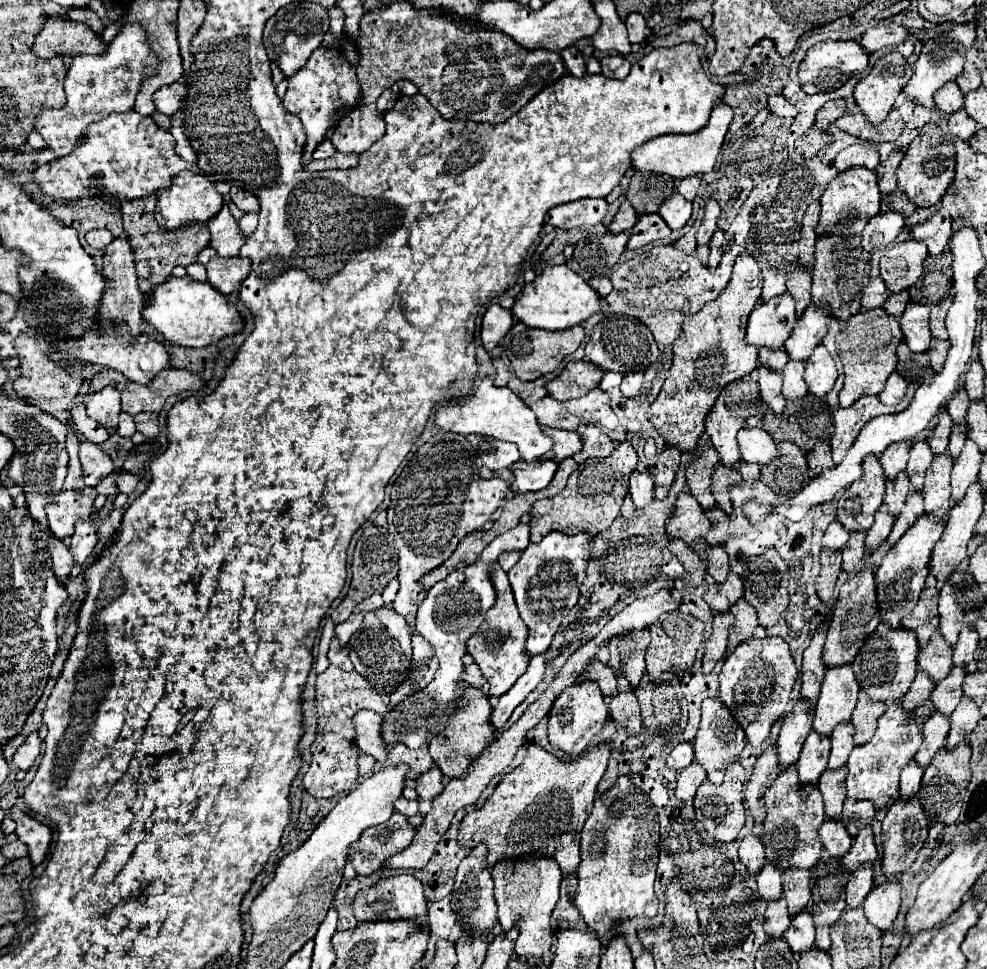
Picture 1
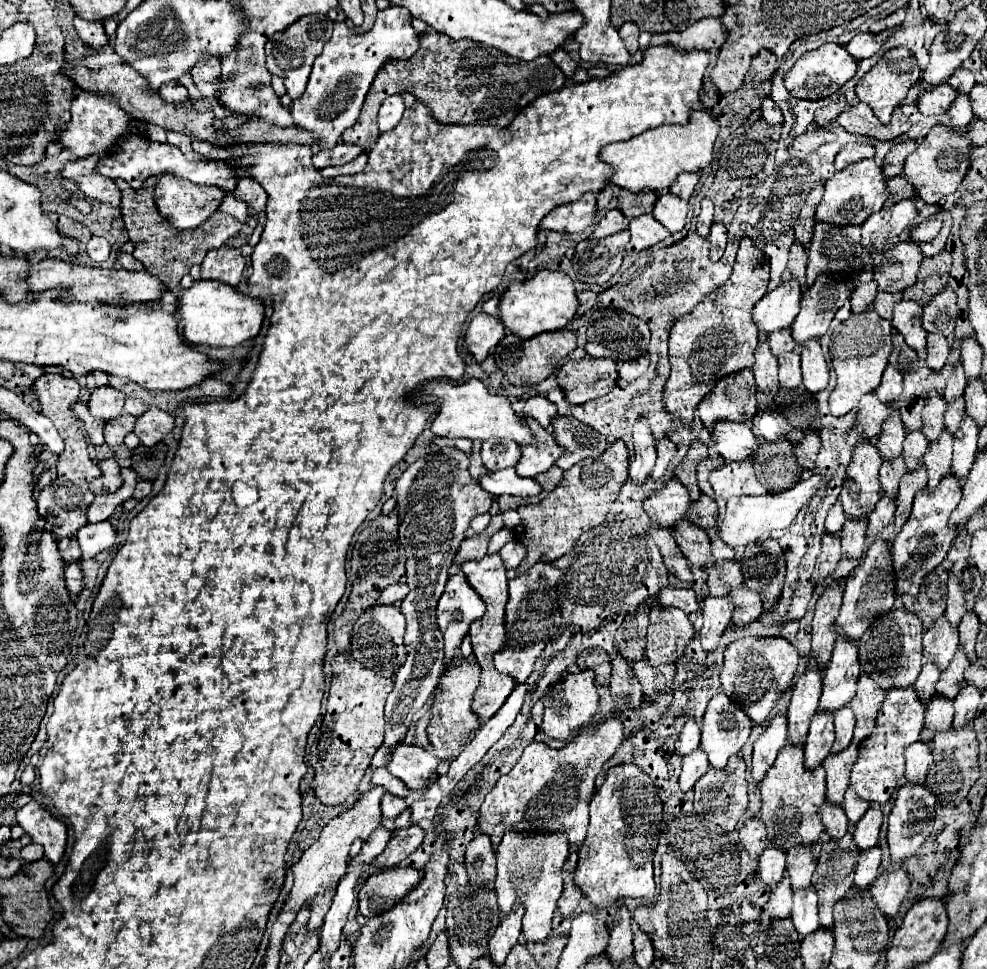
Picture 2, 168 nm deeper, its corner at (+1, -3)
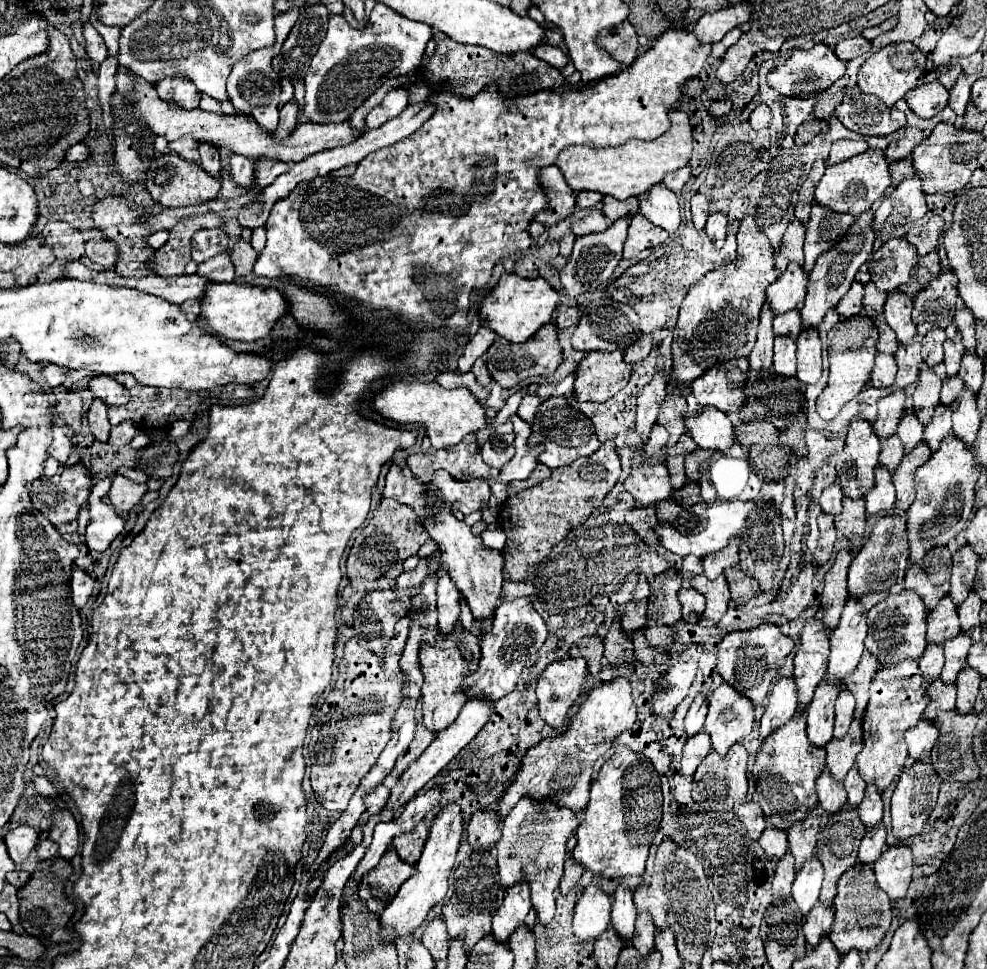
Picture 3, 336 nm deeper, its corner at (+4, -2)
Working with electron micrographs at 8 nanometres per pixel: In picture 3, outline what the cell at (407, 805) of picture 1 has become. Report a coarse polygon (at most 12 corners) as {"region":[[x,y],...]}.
{"region":[[385,785],[365,797],[365,807],[371,815],[383,811],[389,789]]}

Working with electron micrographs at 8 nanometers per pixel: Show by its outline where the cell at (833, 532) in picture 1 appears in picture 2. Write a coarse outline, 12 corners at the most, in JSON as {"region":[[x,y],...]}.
{"region":[[840,500],[826,516],[826,530],[838,534],[846,514]]}

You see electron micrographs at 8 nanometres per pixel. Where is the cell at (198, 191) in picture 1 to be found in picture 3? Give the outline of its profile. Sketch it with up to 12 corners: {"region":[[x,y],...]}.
{"region":[[183,157],[151,161],[145,187],[163,207],[213,201],[221,181]]}

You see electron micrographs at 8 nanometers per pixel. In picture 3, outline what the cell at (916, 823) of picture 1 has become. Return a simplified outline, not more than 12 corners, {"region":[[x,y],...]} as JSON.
{"region":[[929,761],[905,767],[891,797],[893,835],[921,833],[937,803]]}

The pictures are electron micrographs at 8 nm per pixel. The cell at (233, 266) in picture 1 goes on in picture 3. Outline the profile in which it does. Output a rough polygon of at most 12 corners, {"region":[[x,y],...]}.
{"region":[[227,251],[199,263],[207,281],[233,281],[235,265]]}

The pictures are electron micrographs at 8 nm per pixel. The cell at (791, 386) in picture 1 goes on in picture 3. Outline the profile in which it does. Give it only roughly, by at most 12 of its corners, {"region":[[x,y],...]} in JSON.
{"region":[[775,339],[773,369],[795,375],[795,341]]}

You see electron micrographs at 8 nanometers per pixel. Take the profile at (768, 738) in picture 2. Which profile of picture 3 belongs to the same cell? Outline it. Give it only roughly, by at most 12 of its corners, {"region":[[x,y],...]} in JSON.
{"region":[[779,679],[761,717],[759,739],[797,713],[793,679]]}

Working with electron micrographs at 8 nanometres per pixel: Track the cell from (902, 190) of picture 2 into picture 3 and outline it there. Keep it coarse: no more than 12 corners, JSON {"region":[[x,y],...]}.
{"region":[[911,157],[891,163],[889,173],[895,189],[901,181],[915,175]]}

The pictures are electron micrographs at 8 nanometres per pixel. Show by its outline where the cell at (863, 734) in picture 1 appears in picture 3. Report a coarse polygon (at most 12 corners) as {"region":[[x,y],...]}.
{"region":[[865,651],[845,687],[857,699],[857,721],[865,717],[877,659]]}

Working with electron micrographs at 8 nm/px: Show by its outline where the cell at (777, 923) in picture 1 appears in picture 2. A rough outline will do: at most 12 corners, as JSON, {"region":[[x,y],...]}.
{"region":[[784,876],[770,894],[774,918],[790,918],[792,888]]}

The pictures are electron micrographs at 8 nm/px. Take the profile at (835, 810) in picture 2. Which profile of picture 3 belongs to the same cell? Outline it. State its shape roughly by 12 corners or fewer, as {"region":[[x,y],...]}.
{"region":[[827,771],[817,779],[819,805],[837,813],[847,803],[843,783]]}

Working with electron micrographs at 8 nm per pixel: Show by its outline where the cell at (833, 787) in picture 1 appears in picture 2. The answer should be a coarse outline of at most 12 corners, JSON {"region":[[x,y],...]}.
{"region":[[854,742],[838,754],[828,754],[826,798],[842,804],[850,770],[858,758]]}

